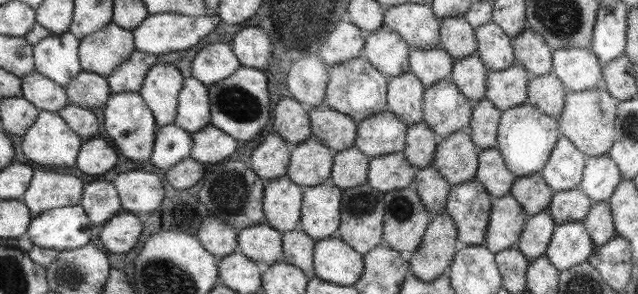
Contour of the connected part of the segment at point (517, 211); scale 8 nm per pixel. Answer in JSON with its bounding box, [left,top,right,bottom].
[483,193,527,254]

